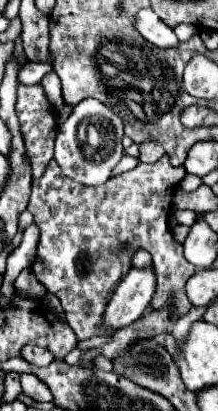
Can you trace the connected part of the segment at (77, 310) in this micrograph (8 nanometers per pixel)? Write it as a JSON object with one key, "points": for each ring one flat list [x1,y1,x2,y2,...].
{"points":[[164,155,152,165,138,163,132,171,120,173,108,179,102,187,86,187,68,179,58,167,58,163,54,163,52,159,44,175,32,183,32,193,26,209,34,215,34,223,40,229,38,255,36,255,36,261,32,263,32,271,38,277,38,281,60,299,64,307,65,319,74,330,78,341,84,341,96,335,98,319,102,319,102,311,110,301,114,287,118,287,124,275,132,269,132,257,138,249,146,249,152,255,154,275,156,275,152,307,158,310,170,304,171,309,174,309,174,319,186,315,192,309,192,303,186,297,185,284,186,279,196,271,196,267,192,267,186,261,182,253,182,245,176,243,170,227,172,193,184,175,186,175,186,169,172,167,170,157]]}

